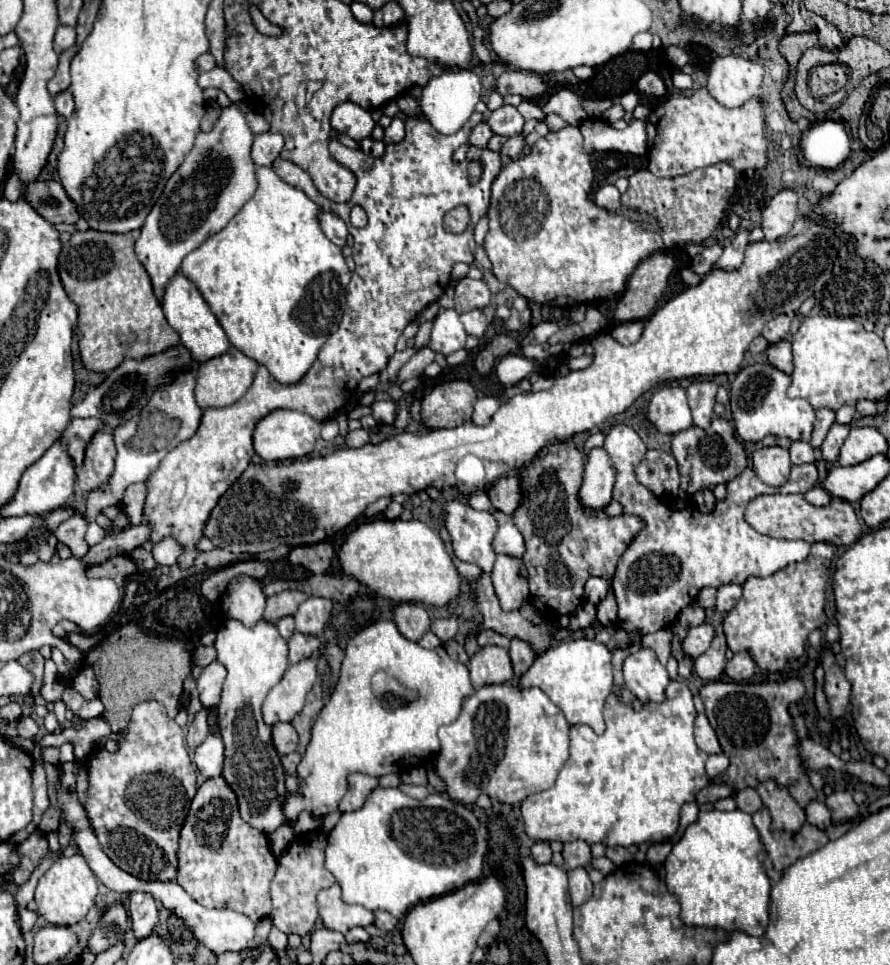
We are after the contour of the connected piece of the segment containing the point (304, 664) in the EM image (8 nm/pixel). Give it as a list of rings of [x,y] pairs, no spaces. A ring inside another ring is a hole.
[[[310,656],[286,670],[284,678],[268,692],[264,700],[262,714],[266,724],[272,726],[276,722],[290,722],[302,710],[306,694],[312,690],[318,678],[316,666],[316,656]]]

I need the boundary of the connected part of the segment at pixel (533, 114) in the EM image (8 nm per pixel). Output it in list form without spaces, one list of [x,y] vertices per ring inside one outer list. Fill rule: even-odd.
[[[523,100],[517,108],[526,121],[530,119],[543,121],[546,118],[546,114],[537,105],[528,100]]]

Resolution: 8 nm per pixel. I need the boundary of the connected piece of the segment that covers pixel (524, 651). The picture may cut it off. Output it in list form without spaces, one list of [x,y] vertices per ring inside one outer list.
[[[520,638],[512,640],[512,646],[508,650],[510,660],[512,660],[512,668],[514,668],[514,678],[520,678],[528,672],[528,668],[532,666],[532,662],[536,660],[534,650],[530,648],[528,642],[522,642]]]

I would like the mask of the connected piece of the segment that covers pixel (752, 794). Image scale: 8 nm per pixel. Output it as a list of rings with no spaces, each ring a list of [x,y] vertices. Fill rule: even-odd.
[[[744,788],[744,790],[736,792],[734,800],[736,800],[738,808],[742,812],[748,812],[748,814],[754,814],[754,812],[758,812],[762,808],[762,800],[760,800],[760,796],[758,796],[758,792],[754,788]]]

